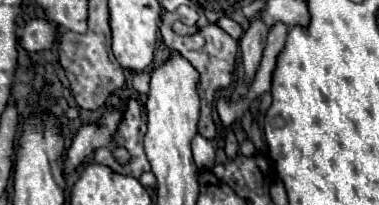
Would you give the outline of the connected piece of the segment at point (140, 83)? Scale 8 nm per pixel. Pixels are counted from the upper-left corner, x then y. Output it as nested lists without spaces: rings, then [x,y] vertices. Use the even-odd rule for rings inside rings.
[[[138,72],[134,78],[132,78],[132,86],[136,92],[140,94],[148,94],[148,84],[150,84],[150,74],[146,72]]]

